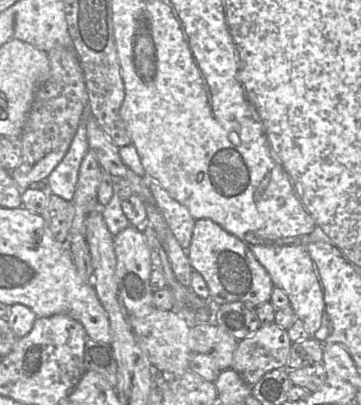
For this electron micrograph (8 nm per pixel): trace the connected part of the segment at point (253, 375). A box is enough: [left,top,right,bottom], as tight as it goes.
[231,321,291,386]

